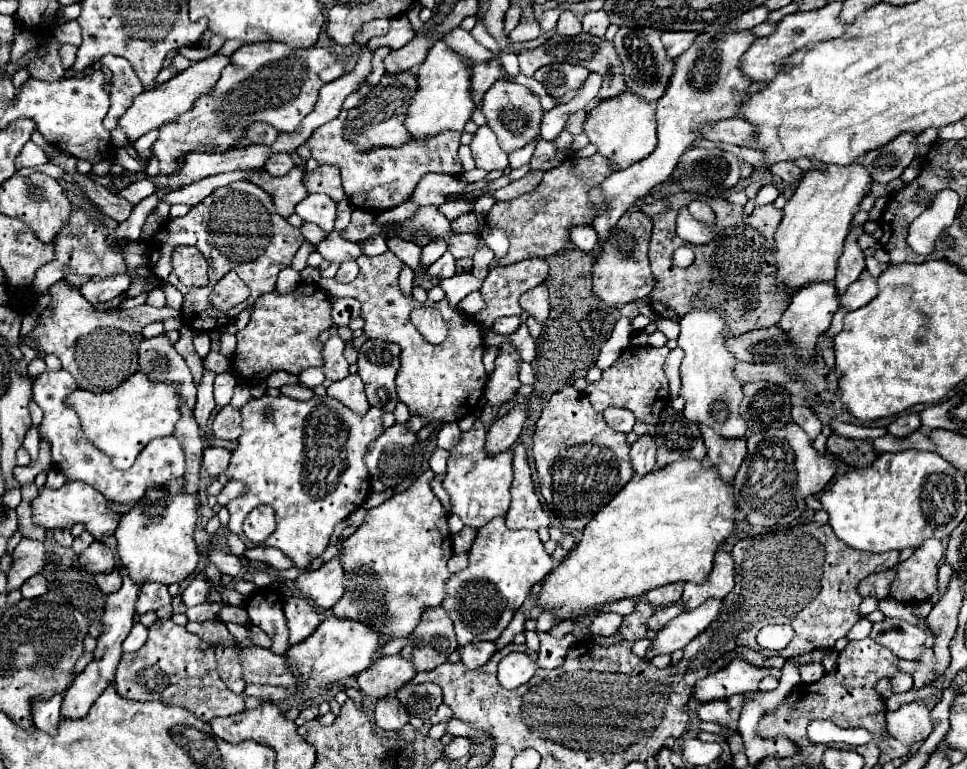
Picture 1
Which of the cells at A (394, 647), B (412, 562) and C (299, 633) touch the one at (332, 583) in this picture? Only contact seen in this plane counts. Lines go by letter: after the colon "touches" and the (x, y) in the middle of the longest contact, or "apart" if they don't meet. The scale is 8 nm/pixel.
A: apart
B: touches (342, 582)
C: touches (311, 602)

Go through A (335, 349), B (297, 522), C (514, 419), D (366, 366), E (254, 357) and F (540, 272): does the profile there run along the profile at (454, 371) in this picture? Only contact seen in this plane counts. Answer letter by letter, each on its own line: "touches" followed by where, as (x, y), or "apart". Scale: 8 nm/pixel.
A: apart
B: apart
C: apart
D: touches (399, 360)
E: touches (323, 290)
F: touches (477, 323)

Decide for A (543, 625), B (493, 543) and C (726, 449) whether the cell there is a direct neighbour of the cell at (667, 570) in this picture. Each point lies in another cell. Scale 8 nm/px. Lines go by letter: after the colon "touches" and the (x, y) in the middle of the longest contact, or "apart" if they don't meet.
A: touches (553, 613)
B: touches (545, 576)
C: touches (717, 472)

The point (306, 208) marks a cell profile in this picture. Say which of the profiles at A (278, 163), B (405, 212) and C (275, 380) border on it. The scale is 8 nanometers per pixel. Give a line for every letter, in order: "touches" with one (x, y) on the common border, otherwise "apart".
A: apart
B: apart
C: apart

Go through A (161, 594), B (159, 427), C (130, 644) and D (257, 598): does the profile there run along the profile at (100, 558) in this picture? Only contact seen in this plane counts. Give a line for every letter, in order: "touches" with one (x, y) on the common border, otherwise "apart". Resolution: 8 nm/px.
A: apart
B: apart
C: apart
D: apart

